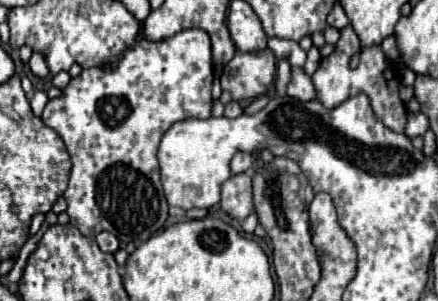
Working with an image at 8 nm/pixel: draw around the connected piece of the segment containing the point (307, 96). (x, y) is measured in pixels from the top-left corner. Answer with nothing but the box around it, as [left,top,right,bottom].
[288,68,316,100]

